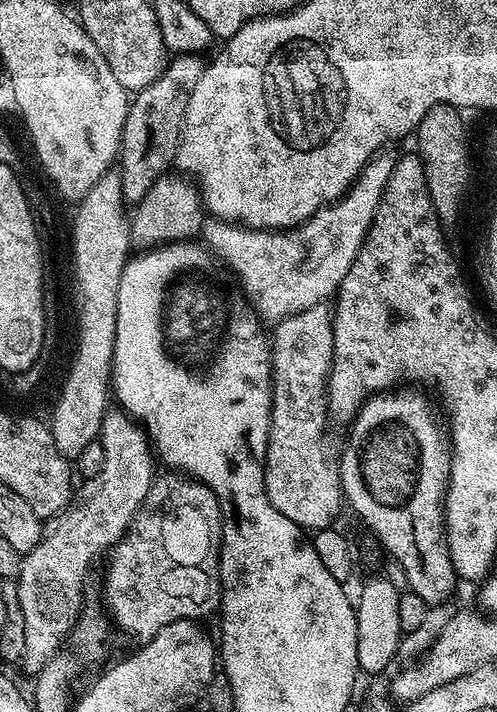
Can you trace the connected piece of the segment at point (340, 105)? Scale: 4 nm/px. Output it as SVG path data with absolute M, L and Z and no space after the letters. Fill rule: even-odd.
M292 42L278 50L276 56L268 60L268 64L259 72L259 92L264 98L264 106L268 114L280 114L280 118L274 120L312 120L314 124L326 122L326 126L334 128L322 128L322 130L274 130L272 118L268 120L268 128L278 138L278 142L284 142L284 146L290 152L296 154L314 154L316 150L329 149L332 138L338 132L338 128L344 122L346 106L348 106L348 88L346 82L340 82L340 76L336 72L336 62L330 60L330 54L316 54L316 44L312 42ZM290 60L294 60L294 72L290 74Z

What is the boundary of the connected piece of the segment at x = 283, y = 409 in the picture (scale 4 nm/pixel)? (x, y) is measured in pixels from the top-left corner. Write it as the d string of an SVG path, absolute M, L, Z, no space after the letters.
M324 306L314 308L304 308L300 312L293 312L291 316L284 317L275 325L276 333L270 336L270 359L272 361L272 409L268 415L268 438L266 447L263 449L262 463L264 466L264 491L268 494L268 501L271 502L283 516L290 518L294 523L299 524L301 529L315 530L317 528L333 527L336 515L340 512L342 505L342 493L338 483L338 476L335 471L328 469L328 464L324 458L324 392L326 396L326 383L330 372L332 361L332 322L330 312Z

